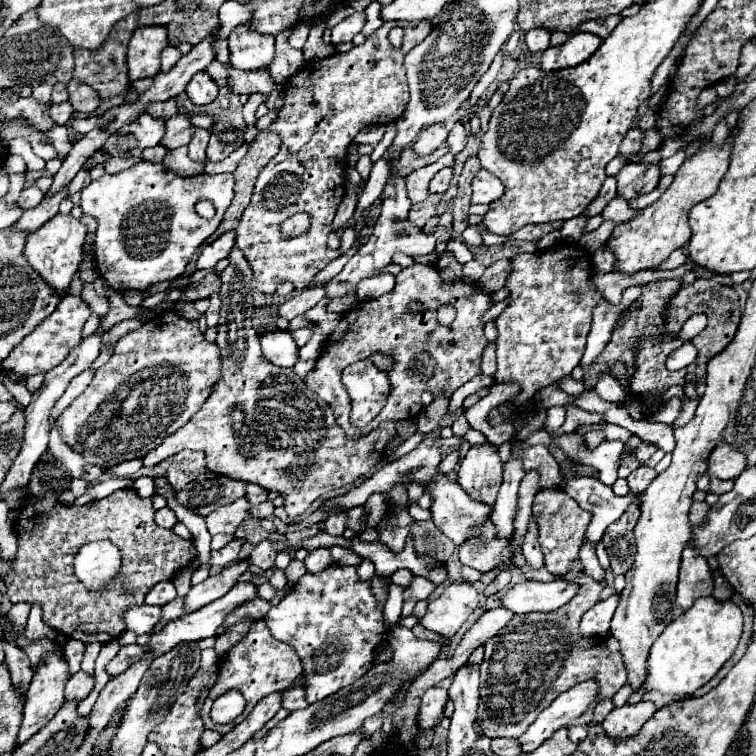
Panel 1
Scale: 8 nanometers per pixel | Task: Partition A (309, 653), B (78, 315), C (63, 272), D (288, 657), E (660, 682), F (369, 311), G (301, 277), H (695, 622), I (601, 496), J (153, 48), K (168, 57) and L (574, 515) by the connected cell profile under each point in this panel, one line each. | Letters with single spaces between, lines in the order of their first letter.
A
B
C
D
E H
F
G
I
J
K
L

